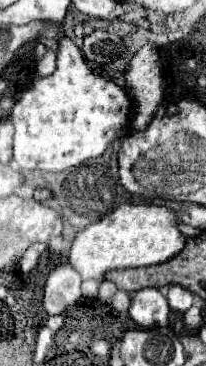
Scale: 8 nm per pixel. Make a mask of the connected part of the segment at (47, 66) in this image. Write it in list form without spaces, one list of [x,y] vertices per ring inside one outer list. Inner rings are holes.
[[[47,49],[47,53],[37,63],[37,73],[39,73],[39,77],[47,77],[53,71],[55,71],[55,53],[51,49]]]

